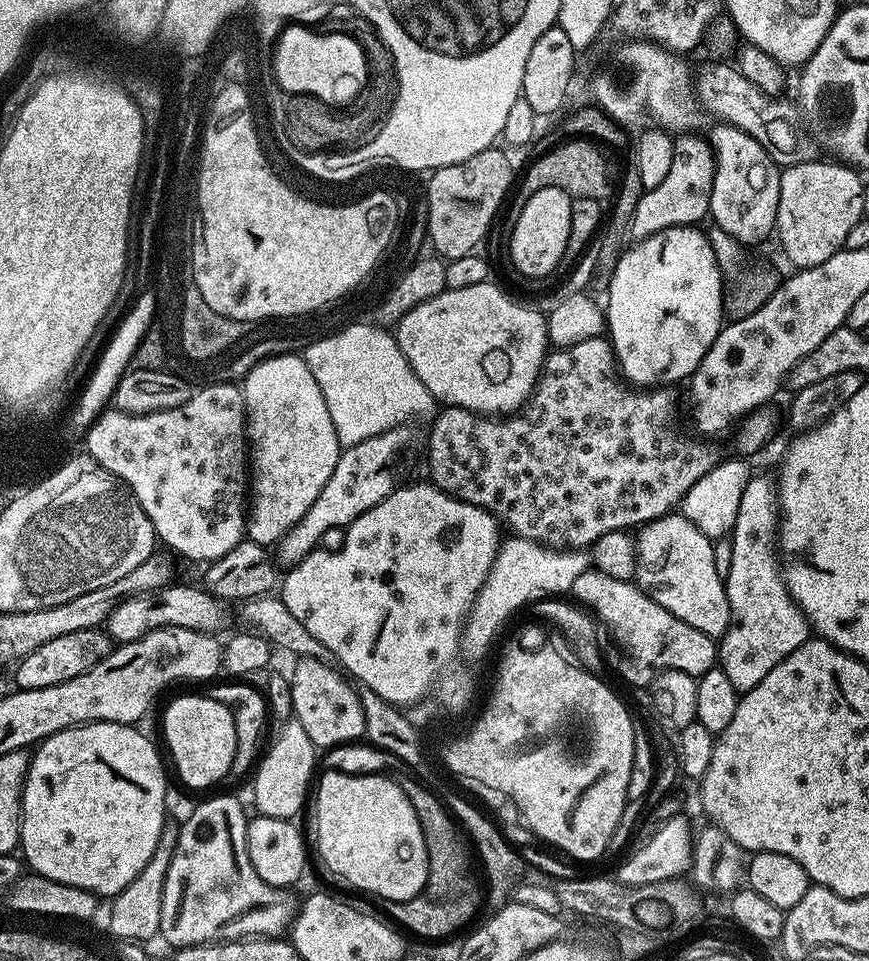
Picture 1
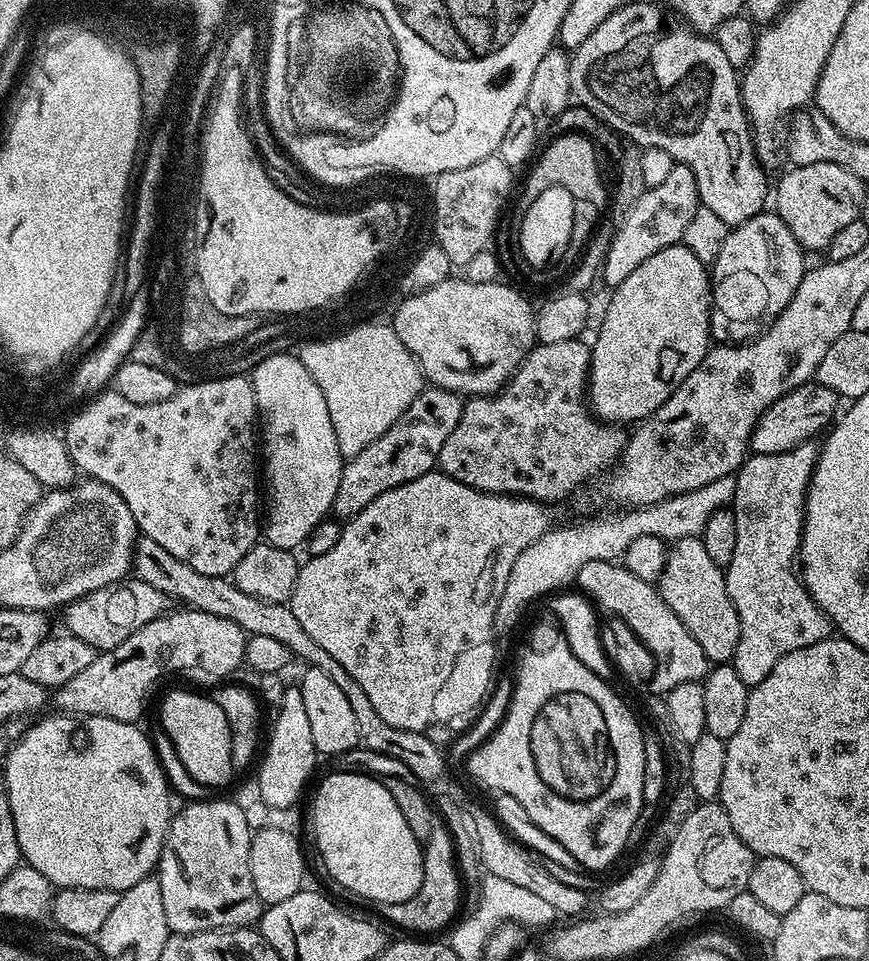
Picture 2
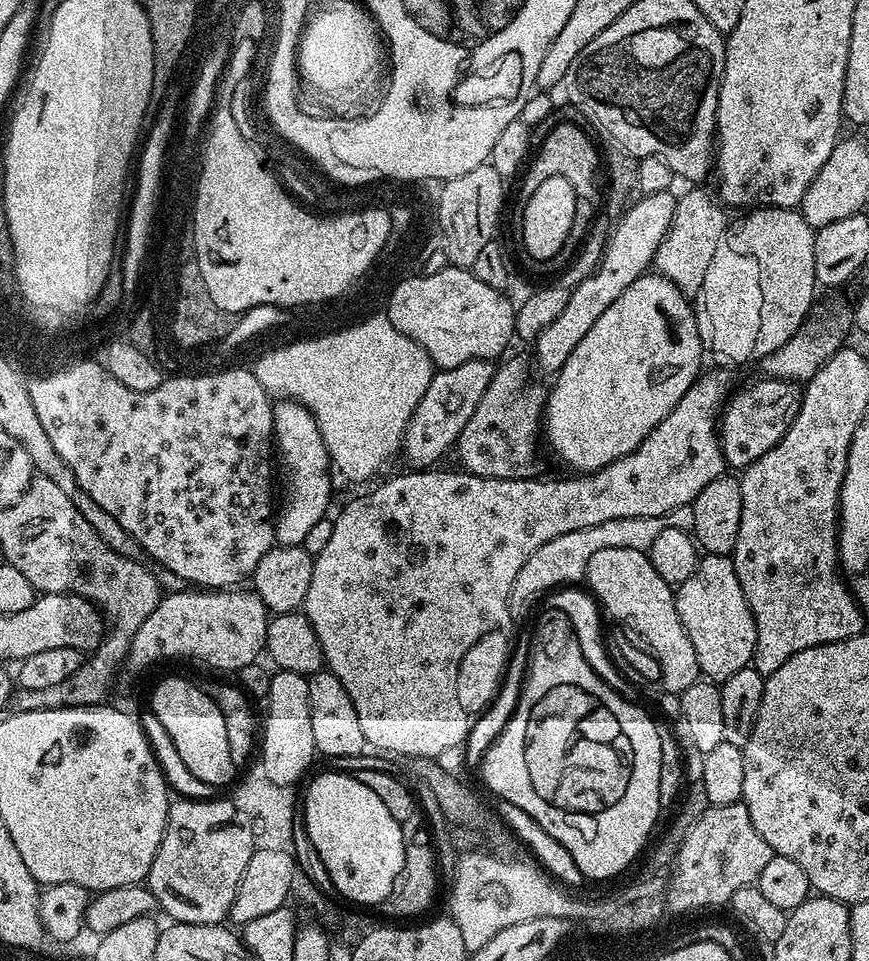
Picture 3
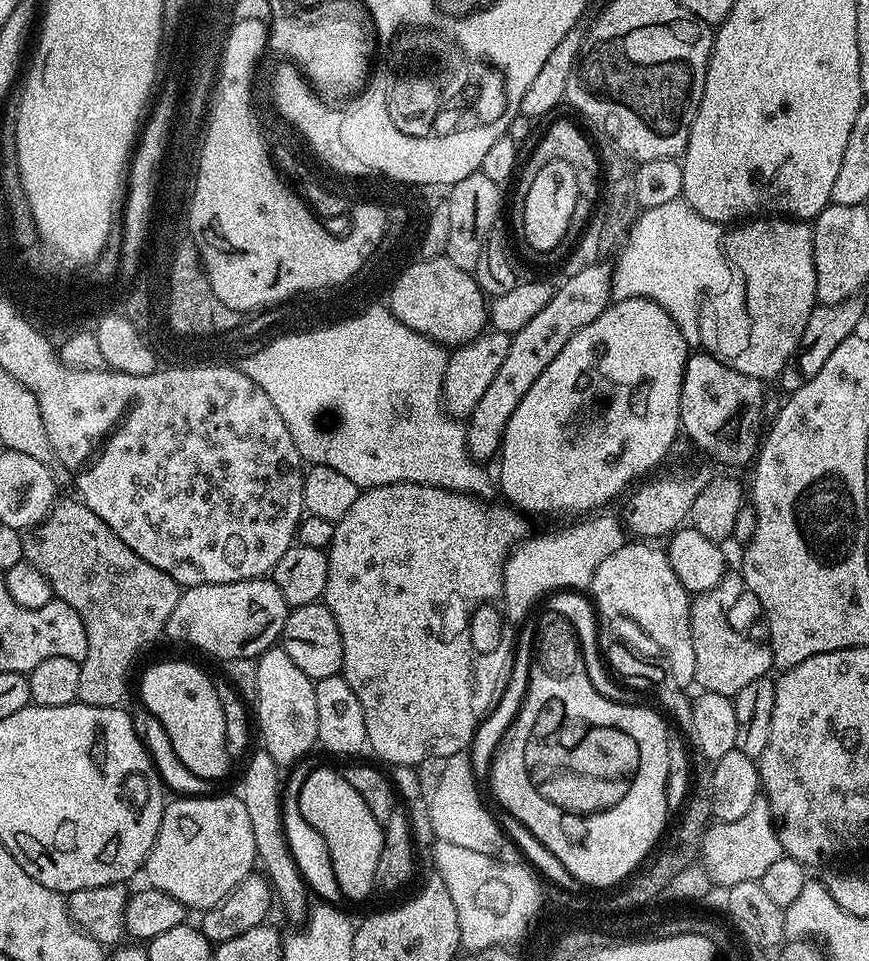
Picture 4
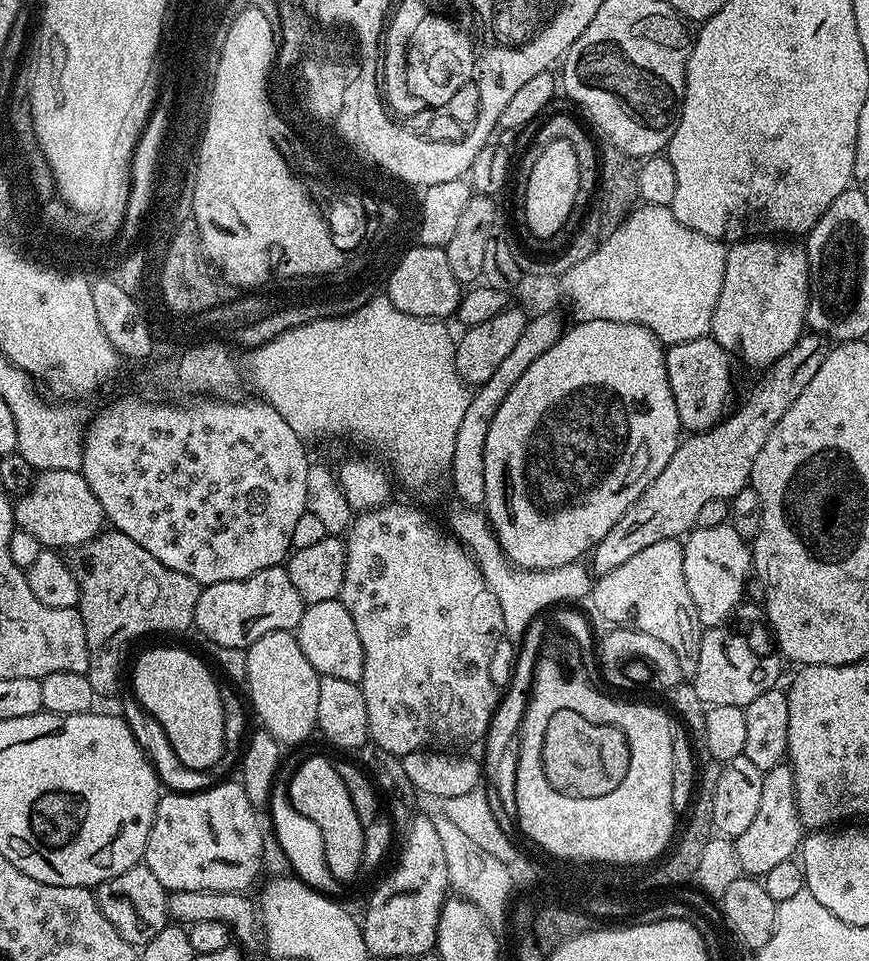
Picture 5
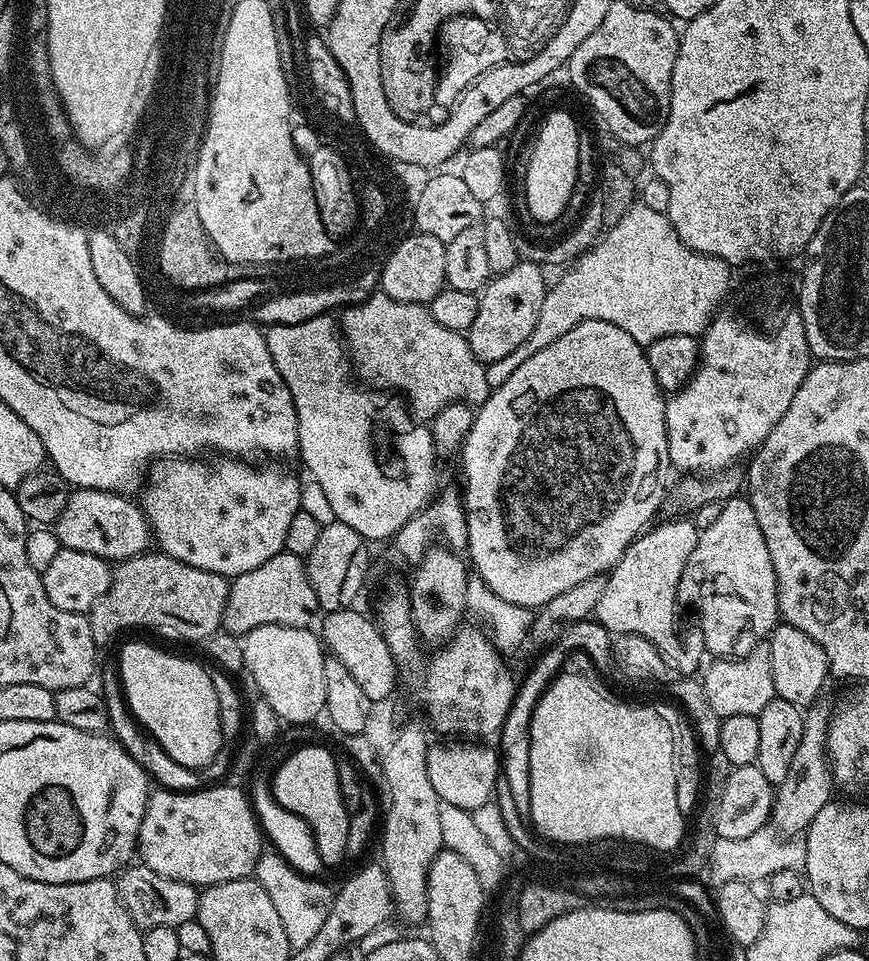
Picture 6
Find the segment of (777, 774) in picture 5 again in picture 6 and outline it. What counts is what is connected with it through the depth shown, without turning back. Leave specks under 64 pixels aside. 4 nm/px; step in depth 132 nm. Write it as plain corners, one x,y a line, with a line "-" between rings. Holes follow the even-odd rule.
813,703
804,712
802,742
790,762
786,779
774,788
770,824
777,832
788,838
807,833
810,822
814,822
814,814
818,814
818,810
822,810
822,806
826,806
833,799
832,765
829,764
826,755
830,708
829,705
820,703

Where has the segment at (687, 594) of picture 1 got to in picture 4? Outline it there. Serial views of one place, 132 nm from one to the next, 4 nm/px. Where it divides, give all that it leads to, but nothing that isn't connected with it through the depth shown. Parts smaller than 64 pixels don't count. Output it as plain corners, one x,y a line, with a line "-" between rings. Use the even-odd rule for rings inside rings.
725,571
724,577
714,586
705,592
695,593
690,600
690,638
694,638
694,674
695,683
705,692
722,694
723,696
735,697
738,690
742,690
750,682
758,678
768,676
773,671
772,652
767,643
751,640
748,636
743,636
734,625
728,621
728,615
732,612
732,607
740,600
740,595
745,595
744,578
739,571

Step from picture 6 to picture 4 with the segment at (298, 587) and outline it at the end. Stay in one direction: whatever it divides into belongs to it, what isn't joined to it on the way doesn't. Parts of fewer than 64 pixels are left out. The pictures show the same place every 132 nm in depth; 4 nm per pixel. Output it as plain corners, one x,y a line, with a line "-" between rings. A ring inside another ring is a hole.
257,578
230,582
229,584
203,584
193,588
184,588
178,598
178,606
170,613
163,630
165,637
172,640
181,640
208,656
217,656
221,662
246,658
256,660
267,648
273,647
284,632
284,623
290,609
286,598
282,598
282,590
270,578

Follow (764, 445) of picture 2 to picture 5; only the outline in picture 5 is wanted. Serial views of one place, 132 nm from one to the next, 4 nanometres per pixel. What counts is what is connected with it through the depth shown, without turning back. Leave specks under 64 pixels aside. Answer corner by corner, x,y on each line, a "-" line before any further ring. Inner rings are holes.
711,335
671,345
664,353
664,361
666,374
670,378
670,390
674,394
674,406
678,410
680,426
685,433
707,432
729,415
733,361
729,353
725,352
723,346
712,339

